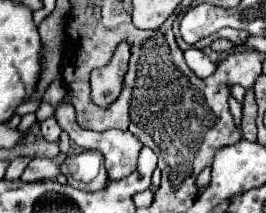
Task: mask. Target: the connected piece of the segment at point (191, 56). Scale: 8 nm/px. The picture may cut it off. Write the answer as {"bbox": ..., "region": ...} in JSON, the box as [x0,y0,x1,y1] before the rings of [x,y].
{"bbox":[185,48,217,78],"region":[[[189,48],[185,52],[185,62],[191,66],[191,70],[199,76],[199,78],[207,78],[217,70],[217,64],[209,60],[209,56],[197,48]]]}

